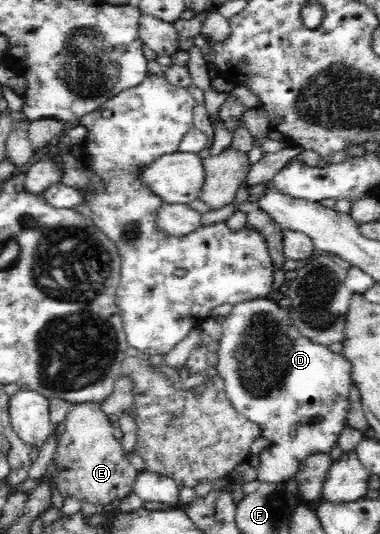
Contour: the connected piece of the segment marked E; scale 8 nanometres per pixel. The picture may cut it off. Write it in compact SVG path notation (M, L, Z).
M84 402L74 404L64 420L66 428L64 434L59 436L59 444L53 456L57 464L57 484L60 495L77 498L81 503L89 502L92 504L108 505L115 500L120 500L134 494L134 481L138 471L132 466L130 460L121 446L121 442L114 438L114 428L106 413L101 410L101 404L96 402Z

